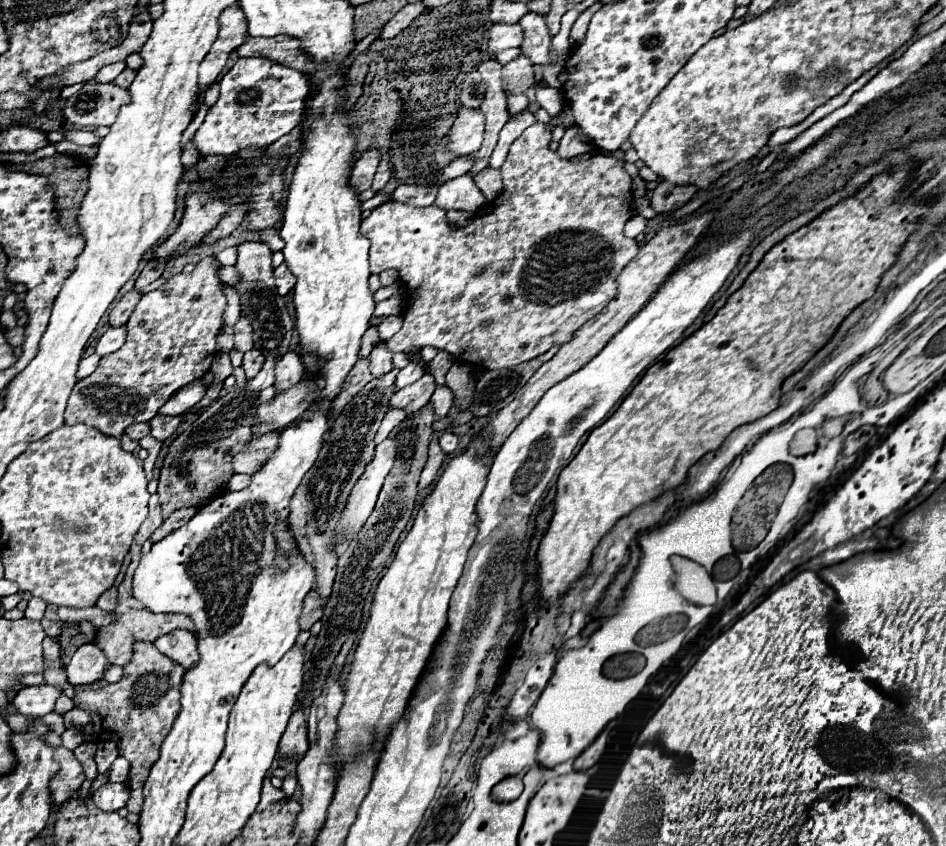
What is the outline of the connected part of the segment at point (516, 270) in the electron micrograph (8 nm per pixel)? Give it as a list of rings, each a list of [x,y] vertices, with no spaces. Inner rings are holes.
[[[534,123],[532,127],[528,127],[510,147],[510,153],[506,157],[506,161],[502,163],[500,171],[504,177],[504,185],[506,189],[488,205],[486,211],[476,213],[470,223],[466,227],[454,227],[448,223],[446,219],[446,211],[440,209],[438,205],[428,205],[428,207],[412,207],[412,205],[404,205],[404,203],[396,203],[390,201],[386,205],[380,205],[378,209],[374,209],[364,221],[362,221],[362,235],[366,235],[372,243],[370,247],[370,271],[372,273],[382,273],[386,269],[396,269],[400,273],[400,281],[406,283],[407,291],[414,291],[410,295],[410,301],[402,313],[402,329],[384,341],[384,345],[392,351],[392,353],[400,353],[400,351],[408,351],[412,347],[436,347],[442,351],[448,351],[454,357],[460,357],[466,351],[470,351],[470,355],[476,355],[478,361],[482,363],[484,369],[506,369],[506,367],[516,367],[520,363],[526,363],[542,353],[546,353],[552,345],[564,345],[568,343],[574,333],[594,315],[598,315],[608,301],[616,295],[616,279],[620,275],[620,271],[638,255],[638,241],[636,239],[628,239],[624,235],[624,225],[626,221],[634,215],[632,211],[632,177],[624,171],[622,161],[618,161],[612,155],[594,155],[590,159],[582,159],[582,161],[568,161],[558,157],[556,151],[550,151],[550,141],[552,141],[552,125],[546,123]]]

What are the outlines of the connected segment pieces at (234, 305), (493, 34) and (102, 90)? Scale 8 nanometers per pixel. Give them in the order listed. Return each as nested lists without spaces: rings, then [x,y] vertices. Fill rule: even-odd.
[[[220,279],[220,289],[226,289],[224,295],[226,295],[226,301],[228,301],[226,311],[224,311],[224,323],[226,323],[228,327],[234,327],[236,321],[240,319],[240,295],[238,295],[236,289],[232,289],[232,287],[230,287],[228,283],[224,283],[222,279]]]
[[[514,23],[514,25],[492,25],[490,29],[490,41],[488,41],[488,51],[498,53],[508,47],[520,47],[524,41],[524,29]]]
[[[88,81],[84,89],[66,99],[62,113],[72,125],[80,127],[112,125],[118,109],[126,103],[130,103],[130,93],[126,89],[114,83],[100,85],[96,81]]]

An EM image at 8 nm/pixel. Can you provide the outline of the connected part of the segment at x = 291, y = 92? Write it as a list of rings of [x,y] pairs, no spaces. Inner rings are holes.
[[[246,57],[238,59],[238,63],[224,75],[220,81],[220,99],[214,107],[208,109],[208,115],[200,129],[196,131],[196,145],[202,155],[232,155],[240,149],[248,147],[268,147],[282,135],[288,135],[300,121],[304,113],[304,99],[308,97],[308,77],[290,67],[280,67],[270,59]]]

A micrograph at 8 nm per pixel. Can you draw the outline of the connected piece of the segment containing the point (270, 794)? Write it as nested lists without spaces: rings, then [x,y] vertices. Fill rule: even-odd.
[[[266,777],[266,779],[264,779],[264,787],[262,787],[262,799],[260,799],[256,811],[262,811],[264,807],[276,803],[278,799],[288,799],[288,795],[286,795],[282,789],[276,789],[276,787],[270,783],[270,777]]]

